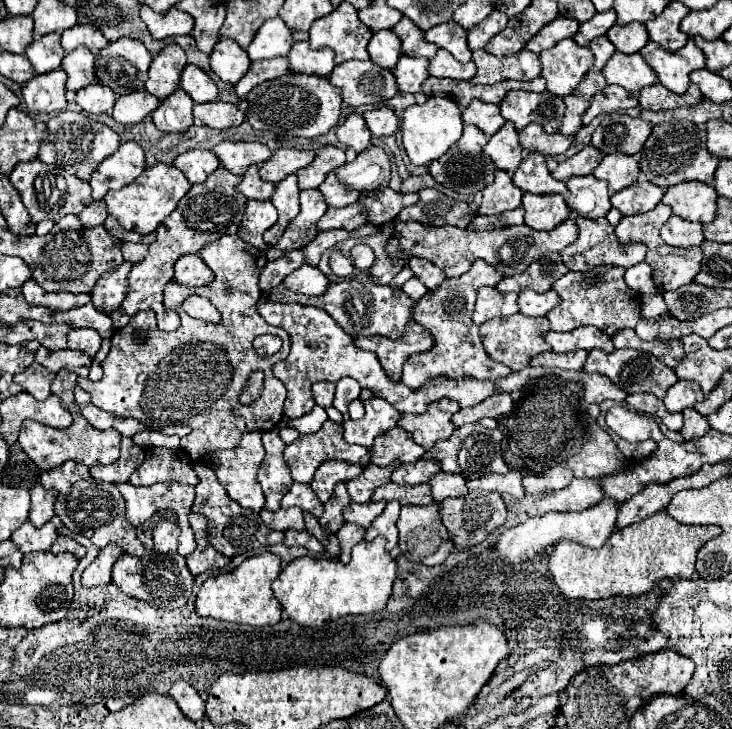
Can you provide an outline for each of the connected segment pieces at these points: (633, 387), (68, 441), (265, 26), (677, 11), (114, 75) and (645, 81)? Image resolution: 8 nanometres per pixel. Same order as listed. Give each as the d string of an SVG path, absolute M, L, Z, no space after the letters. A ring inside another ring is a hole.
M592 349L584 363L584 371L610 377L626 393L652 393L658 399L664 399L668 387L672 387L678 381L676 373L670 367L664 367L664 363L660 363L654 355L636 351L636 349L616 349L614 353L604 353L600 349Z
M75 402L71 404L69 411L73 415L73 423L68 429L54 429L48 425L42 425L38 421L24 421L22 423L22 431L18 437L20 447L24 449L24 453L40 467L40 469L52 469L68 459L74 459L78 463L84 463L88 467L92 465L110 465L120 457L120 433L116 433L114 429L108 431L100 431L94 429L82 415L80 409Z
M274 17L262 23L262 27L256 31L246 51L252 61L272 59L272 57L288 55L292 43L294 43L292 29L288 29L288 25L284 25L280 17Z
M680 1L668 3L668 7L658 17L654 17L652 21L646 23L650 41L658 43L660 47L664 47L668 51L672 51L672 49L676 51L676 49L684 47L684 43L688 41L688 35L684 35L680 31L680 21L688 13L690 13L690 9L684 3L680 3Z
M122 37L110 43L96 55L96 77L102 85L110 87L116 95L126 95L144 89L150 53L144 43Z
M616 51L604 65L602 75L606 77L608 85L620 85L630 91L640 91L642 87L658 81L656 73L646 65L640 53L626 55Z

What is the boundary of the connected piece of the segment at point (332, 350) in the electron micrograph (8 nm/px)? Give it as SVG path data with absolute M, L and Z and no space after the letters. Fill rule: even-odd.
M260 299L258 301L258 313L272 325L282 325L292 341L292 349L290 355L280 361L276 367L272 367L272 375L278 377L286 389L288 389L288 399L284 403L284 415L290 419L298 419L306 413L312 411L312 407L316 405L312 399L312 385L318 381L338 381L342 377L356 377L356 381L362 387L370 387L374 391L376 397L386 399L398 413L422 413L428 403L442 399L442 397L450 397L454 401L458 401L460 407L472 407L480 401L484 401L488 397L498 393L512 393L516 391L520 385L524 385L524 377L526 377L526 368L521 371L512 373L522 373L522 381L516 375L516 381L510 383L510 375L499 379L496 383L491 381L446 381L446 379L434 379L432 383L428 383L428 387L424 387L424 391L412 391L408 389L404 383L392 383L384 369L380 367L380 361L376 359L376 355L372 355L370 351L362 351L358 347L354 347L352 337L344 335L342 327L338 327L338 323L324 311L324 309L316 309L316 307L308 307L308 305L298 305L298 303L290 303L290 305L282 305L282 303L274 303L274 301L266 301Z

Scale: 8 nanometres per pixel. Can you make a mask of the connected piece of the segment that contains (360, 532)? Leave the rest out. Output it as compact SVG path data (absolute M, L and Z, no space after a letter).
M344 523L344 525L340 527L340 531L336 533L336 537L338 537L340 547L342 547L340 557L338 557L342 563L348 563L348 561L350 561L350 549L364 539L364 531L366 531L364 527L354 525L354 523Z

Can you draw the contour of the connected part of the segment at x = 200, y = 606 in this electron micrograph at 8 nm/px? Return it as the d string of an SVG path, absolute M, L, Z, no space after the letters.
M262 553L248 557L230 573L222 573L206 579L196 597L196 613L202 617L244 623L254 627L276 625L280 621L282 609L280 603L274 599L270 585L280 573L280 563L282 563L280 557L276 557L274 553Z

